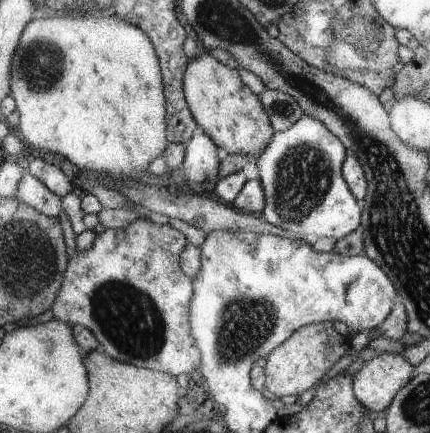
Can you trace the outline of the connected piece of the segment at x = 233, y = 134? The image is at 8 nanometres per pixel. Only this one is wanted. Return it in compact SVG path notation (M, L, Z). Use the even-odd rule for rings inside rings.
M209 52L197 54L187 66L184 90L188 106L197 123L209 137L229 154L260 156L270 144L274 127L260 96L255 95L243 81L237 69L221 63Z

